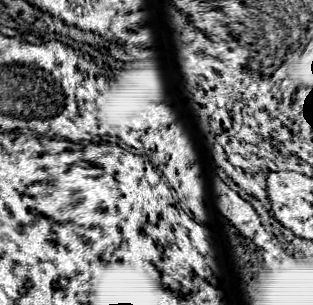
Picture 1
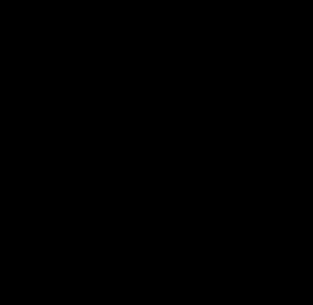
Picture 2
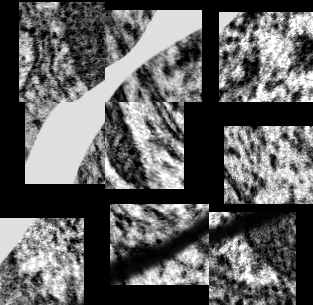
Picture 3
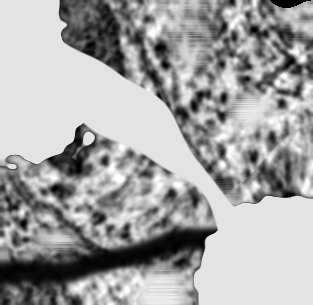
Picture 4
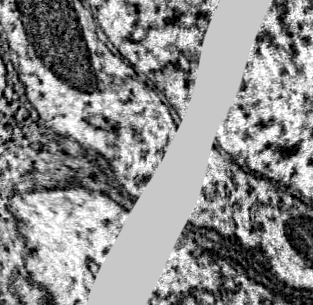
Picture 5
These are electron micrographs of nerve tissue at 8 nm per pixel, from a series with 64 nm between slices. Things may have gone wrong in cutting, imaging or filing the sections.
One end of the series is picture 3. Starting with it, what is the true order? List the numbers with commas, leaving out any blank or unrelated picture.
3, 1, 4, 5

